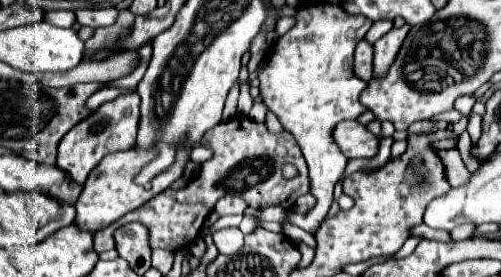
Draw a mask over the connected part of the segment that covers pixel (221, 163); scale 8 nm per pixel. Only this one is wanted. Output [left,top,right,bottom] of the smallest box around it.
[95,116,309,252]

